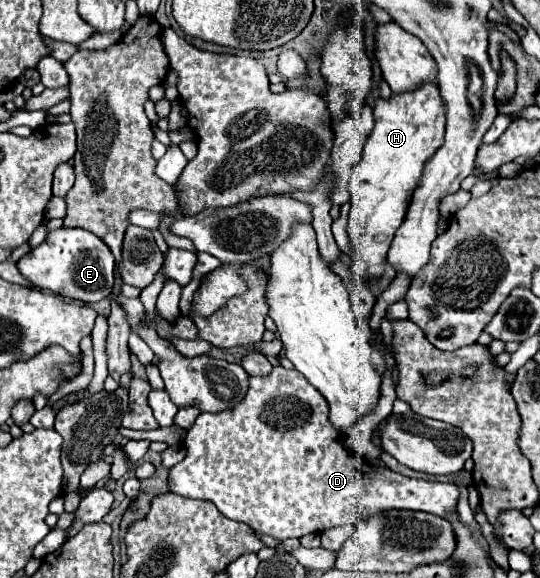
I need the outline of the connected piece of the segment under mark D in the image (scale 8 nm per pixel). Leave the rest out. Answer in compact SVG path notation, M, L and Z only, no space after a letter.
M277 365L265 377L249 377L249 391L239 405L217 413L199 413L183 441L187 455L181 463L169 469L167 485L181 497L209 499L225 517L247 523L257 533L275 539L299 539L307 533L323 533L331 527L349 523L355 525L359 519L369 519L391 509L425 511L439 517L457 513L457 485L411 479L391 471L389 467L363 462L362 458L345 449L341 439L337 439L327 415L329 407L323 395L295 369Z

